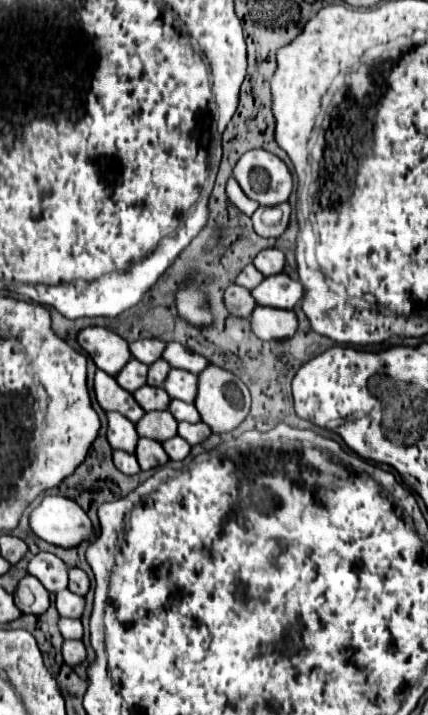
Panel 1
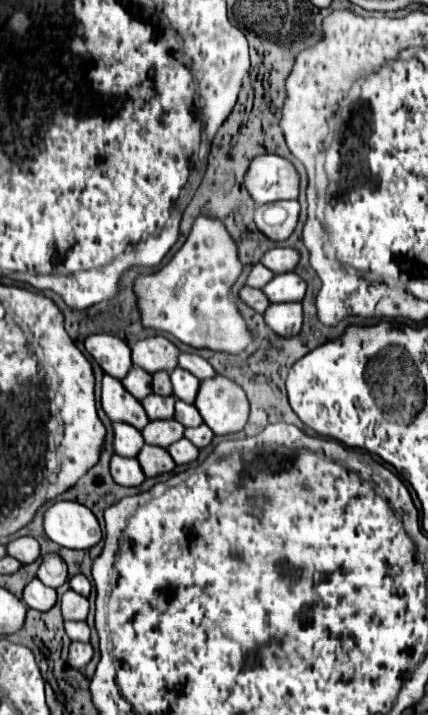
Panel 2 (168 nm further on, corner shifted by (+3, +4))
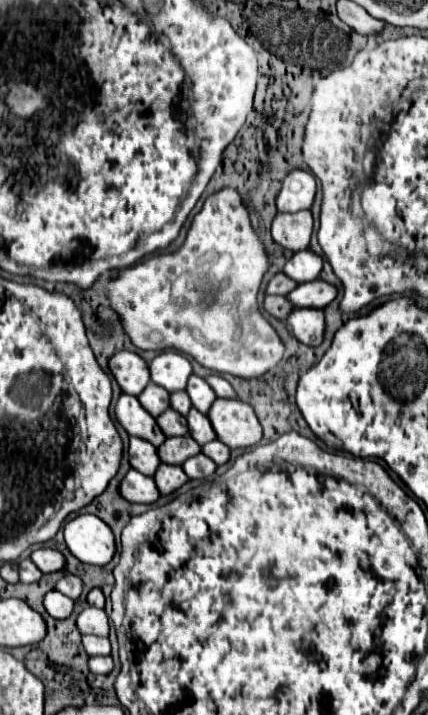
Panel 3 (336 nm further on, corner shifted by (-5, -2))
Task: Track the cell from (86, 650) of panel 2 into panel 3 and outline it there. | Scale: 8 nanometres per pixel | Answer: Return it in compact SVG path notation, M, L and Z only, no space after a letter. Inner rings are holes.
M96 656L88 660L88 666L94 674L110 674L114 668L114 662L110 656Z

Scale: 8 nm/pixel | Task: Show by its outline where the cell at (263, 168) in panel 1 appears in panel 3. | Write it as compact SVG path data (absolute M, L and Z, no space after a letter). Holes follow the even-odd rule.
M292 170L282 184L282 190L278 192L276 206L278 212L298 212L312 206L316 196L316 180L310 172L304 170Z

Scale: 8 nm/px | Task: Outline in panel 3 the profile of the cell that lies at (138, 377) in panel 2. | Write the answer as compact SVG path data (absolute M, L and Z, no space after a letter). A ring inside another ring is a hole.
M148 384L148 388L138 396L144 410L148 410L154 418L158 418L164 410L170 408L170 394L156 384Z

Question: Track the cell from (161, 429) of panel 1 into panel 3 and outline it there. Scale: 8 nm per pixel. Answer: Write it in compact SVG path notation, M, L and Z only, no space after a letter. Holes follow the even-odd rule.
M178 436L178 438L168 438L160 448L158 456L164 464L174 464L182 466L188 458L200 454L200 446L190 438L190 436Z

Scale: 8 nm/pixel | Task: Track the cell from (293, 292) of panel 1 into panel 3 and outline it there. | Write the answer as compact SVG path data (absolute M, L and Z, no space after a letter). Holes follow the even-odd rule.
M312 280L298 284L290 294L290 302L296 308L326 308L338 294L338 288L324 280Z

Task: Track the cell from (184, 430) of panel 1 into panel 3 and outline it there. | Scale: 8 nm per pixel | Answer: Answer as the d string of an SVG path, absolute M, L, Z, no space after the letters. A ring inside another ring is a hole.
M214 440L214 442L204 444L204 446L202 446L202 452L204 452L208 458L212 458L218 466L222 466L222 464L226 464L226 462L230 460L230 448L228 448L226 444L222 444L220 440Z

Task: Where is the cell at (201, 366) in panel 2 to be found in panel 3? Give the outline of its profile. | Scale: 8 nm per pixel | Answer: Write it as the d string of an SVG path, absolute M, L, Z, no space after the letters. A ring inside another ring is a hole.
M214 374L214 376L208 376L206 382L214 388L214 392L216 392L218 398L236 398L234 388L232 388L222 376L216 376L216 374Z

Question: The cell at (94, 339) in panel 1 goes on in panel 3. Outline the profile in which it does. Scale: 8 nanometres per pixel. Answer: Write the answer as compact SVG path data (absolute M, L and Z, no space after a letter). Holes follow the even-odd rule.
M122 350L110 358L110 370L120 384L122 392L130 396L140 396L142 390L150 384L148 364L134 352Z

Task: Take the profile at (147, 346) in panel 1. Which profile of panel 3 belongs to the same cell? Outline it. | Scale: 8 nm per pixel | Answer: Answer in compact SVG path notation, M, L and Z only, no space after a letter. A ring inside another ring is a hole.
M172 350L158 354L150 362L152 382L166 388L170 394L178 390L186 390L186 382L190 374L192 374L190 362L182 354L172 352Z

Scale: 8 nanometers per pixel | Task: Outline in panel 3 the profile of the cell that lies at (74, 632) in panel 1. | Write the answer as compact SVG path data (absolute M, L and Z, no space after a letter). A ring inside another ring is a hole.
M82 636L82 644L88 656L108 656L110 654L110 640L100 636Z

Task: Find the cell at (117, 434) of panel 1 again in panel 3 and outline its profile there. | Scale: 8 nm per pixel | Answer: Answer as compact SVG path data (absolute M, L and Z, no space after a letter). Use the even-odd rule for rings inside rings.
M130 438L130 464L132 468L136 468L138 472L146 474L146 476L154 476L154 472L158 470L160 466L160 458L158 458L158 452L156 448L146 442L146 440L140 440L140 438Z

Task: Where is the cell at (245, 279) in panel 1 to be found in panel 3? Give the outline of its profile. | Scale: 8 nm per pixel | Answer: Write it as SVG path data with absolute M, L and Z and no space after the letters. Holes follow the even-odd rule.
M276 274L272 280L270 280L270 284L268 284L268 288L266 288L266 292L268 294L288 294L288 292L292 292L296 288L296 282L292 280L292 278L288 278L286 274Z

